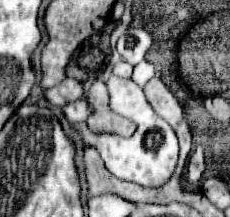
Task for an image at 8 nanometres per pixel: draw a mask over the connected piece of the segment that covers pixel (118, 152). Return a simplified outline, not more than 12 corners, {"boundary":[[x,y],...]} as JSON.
{"boundary":[[112,75],[112,111],[136,123],[128,139],[74,123],[122,181],[162,187],[178,137],[142,87]]}

